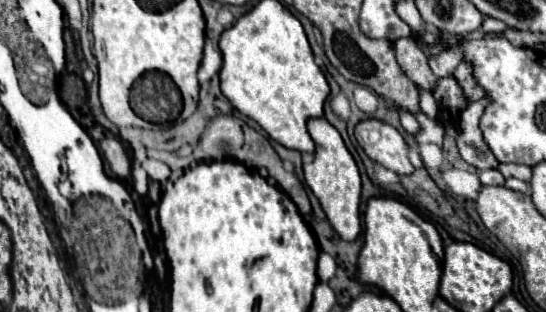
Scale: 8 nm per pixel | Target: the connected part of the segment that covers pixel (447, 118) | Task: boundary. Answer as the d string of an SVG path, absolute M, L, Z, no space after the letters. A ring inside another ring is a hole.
M448 74L446 78L440 78L432 94L438 102L438 120L442 124L458 126L460 114L470 106L470 98L464 96L458 80L452 74Z

